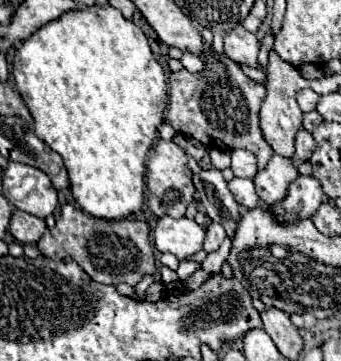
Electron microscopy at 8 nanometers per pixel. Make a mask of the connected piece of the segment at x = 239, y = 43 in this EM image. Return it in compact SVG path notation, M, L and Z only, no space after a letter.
M239 24L235 30L225 36L225 54L239 64L249 64L253 68L259 68L257 64L257 54L259 54L259 40L255 34L244 29Z

